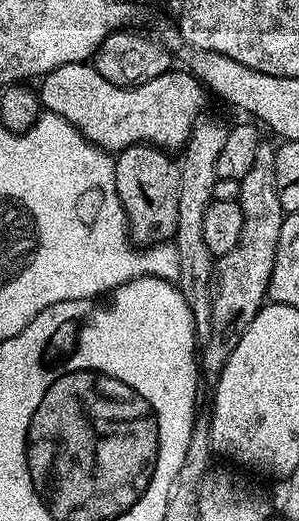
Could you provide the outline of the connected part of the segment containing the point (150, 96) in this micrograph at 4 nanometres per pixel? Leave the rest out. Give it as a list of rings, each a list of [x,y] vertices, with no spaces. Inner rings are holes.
[[[88,62],[62,64],[62,68],[54,68],[49,74],[43,75],[39,83],[41,86],[38,86],[40,105],[47,113],[62,115],[82,137],[95,146],[101,146],[103,150],[119,152],[128,146],[147,144],[176,152],[187,144],[196,119],[205,113],[204,94],[206,95],[205,87],[195,74],[179,69],[170,69],[141,86],[115,86],[110,84],[110,80],[102,80],[95,65]]]

